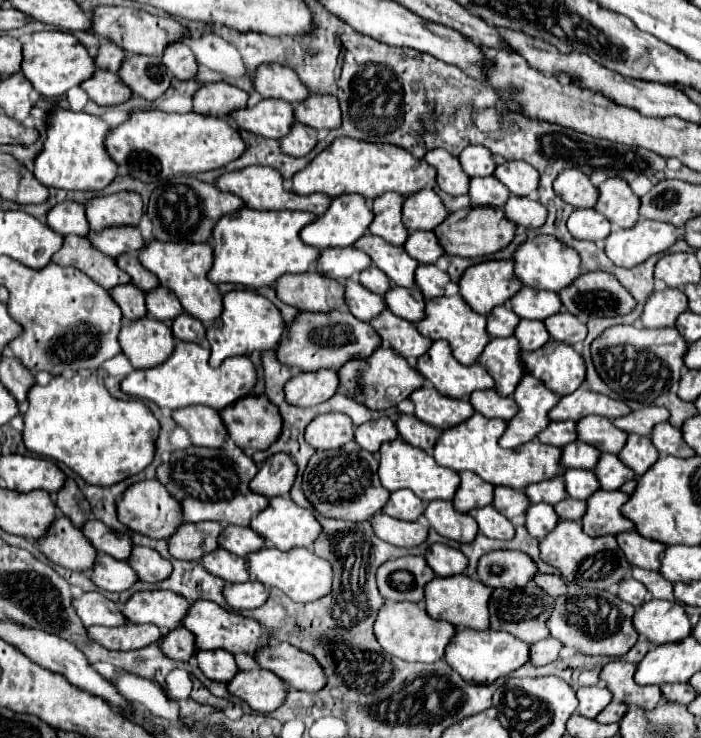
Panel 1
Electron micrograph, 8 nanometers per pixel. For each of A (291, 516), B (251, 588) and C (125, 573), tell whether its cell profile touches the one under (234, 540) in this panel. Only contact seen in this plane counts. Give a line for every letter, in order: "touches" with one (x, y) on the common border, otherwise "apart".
A: touches (259, 534)
B: apart
C: apart

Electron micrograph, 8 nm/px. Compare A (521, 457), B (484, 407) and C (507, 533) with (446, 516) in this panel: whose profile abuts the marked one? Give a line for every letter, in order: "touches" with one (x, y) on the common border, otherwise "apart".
A: apart
B: apart
C: touches (476, 521)

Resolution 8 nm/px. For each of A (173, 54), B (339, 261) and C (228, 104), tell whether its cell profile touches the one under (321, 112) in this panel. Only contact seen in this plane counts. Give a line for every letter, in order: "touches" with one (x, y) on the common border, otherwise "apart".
A: apart
B: apart
C: apart

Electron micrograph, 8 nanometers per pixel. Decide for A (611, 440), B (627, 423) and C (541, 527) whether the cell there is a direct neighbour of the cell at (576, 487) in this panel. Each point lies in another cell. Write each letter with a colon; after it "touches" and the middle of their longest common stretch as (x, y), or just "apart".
A: apart
B: apart
C: apart

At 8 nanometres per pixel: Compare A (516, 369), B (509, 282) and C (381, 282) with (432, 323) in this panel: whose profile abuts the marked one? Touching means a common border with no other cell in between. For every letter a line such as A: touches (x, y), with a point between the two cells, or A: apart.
A: touches (483, 349)
B: touches (471, 307)
C: apart

